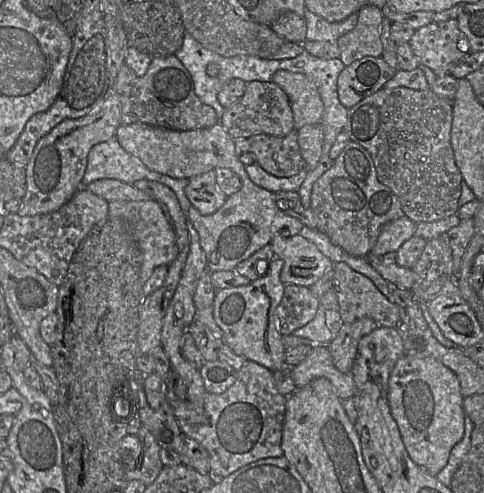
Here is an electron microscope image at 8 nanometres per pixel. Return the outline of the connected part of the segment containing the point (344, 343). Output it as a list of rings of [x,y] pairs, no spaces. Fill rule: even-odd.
[[[361,318],[351,324],[344,324],[328,344],[333,363],[342,373],[351,371],[357,356],[359,341],[379,325],[372,318]]]

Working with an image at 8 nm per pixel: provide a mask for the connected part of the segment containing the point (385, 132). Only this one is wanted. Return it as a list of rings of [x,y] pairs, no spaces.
[[[405,87],[382,88],[374,94],[364,98],[357,105],[348,109],[347,122],[343,128],[349,140],[354,142],[369,152],[374,162],[378,180],[381,184],[387,186],[401,203],[402,210],[407,218],[414,223],[433,222],[455,215],[459,209],[459,198],[461,195],[462,175],[456,165],[453,148],[451,145],[451,127],[452,127],[452,101],[440,97],[428,90],[414,90]]]

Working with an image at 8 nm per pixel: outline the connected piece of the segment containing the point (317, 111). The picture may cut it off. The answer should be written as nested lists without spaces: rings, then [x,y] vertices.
[[[278,71],[273,82],[289,99],[296,131],[305,125],[322,122],[324,105],[311,79],[302,74]]]

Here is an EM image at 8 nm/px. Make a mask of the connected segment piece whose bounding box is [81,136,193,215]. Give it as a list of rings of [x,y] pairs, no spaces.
[[[115,136],[108,141],[94,145],[90,149],[88,153],[87,167],[81,181],[81,187],[86,187],[91,182],[100,179],[114,179],[128,184],[134,184],[136,181],[142,179],[156,181],[169,187],[174,192],[180,208],[185,215],[187,215],[188,210],[193,207],[185,194],[185,188],[189,183],[189,179],[173,178],[149,170],[140,159],[126,152]]]

